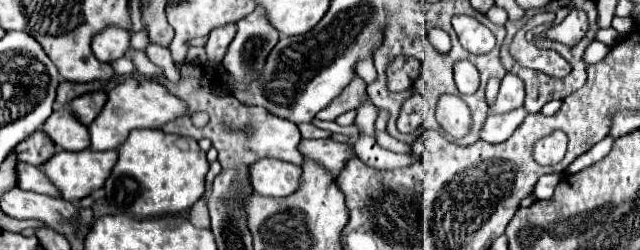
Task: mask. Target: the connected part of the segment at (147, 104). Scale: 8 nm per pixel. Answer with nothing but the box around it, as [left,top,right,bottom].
[89,78,187,150]

